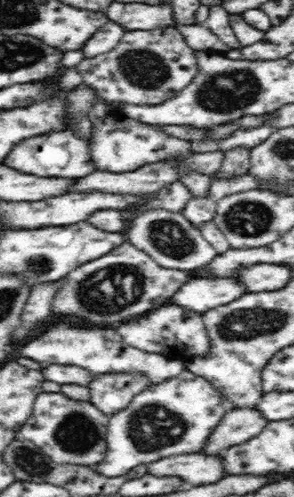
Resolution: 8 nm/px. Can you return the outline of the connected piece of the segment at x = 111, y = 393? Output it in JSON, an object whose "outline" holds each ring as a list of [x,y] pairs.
{"outline":[[[144,372],[95,375],[93,382],[87,386],[89,401],[108,416],[117,414],[133,400],[133,397],[143,393],[151,385],[149,380],[151,379]]]}

